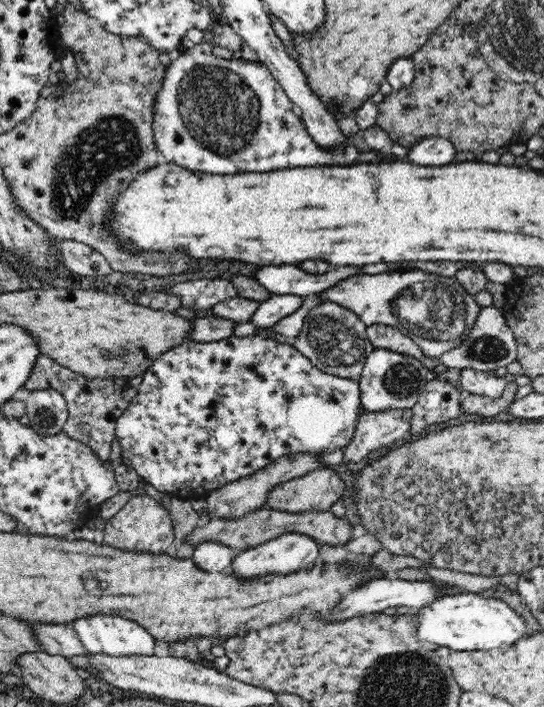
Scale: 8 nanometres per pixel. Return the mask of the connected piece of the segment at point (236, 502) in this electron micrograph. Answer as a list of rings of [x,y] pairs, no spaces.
[[[310,453],[284,455],[276,462],[270,463],[253,475],[225,484],[223,487],[209,492],[204,498],[206,515],[208,515],[210,519],[232,520],[242,518],[248,513],[257,511],[258,509],[264,509],[269,492],[275,486],[302,476],[302,474],[306,474],[306,472],[310,472],[310,470],[316,470],[316,468],[322,467],[322,462],[320,462],[319,459],[320,456],[321,455],[313,455]]]

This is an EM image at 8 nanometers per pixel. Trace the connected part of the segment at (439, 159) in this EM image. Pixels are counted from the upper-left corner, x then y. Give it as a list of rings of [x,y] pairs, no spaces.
[[[430,136],[420,138],[408,148],[406,157],[413,164],[422,166],[444,166],[455,163],[457,151],[454,145],[445,138]]]

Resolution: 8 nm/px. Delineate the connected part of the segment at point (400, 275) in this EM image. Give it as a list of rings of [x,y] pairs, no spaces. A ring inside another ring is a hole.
[[[421,269],[398,270],[375,275],[360,273],[350,276],[350,278],[344,278],[340,282],[336,282],[334,286],[330,286],[328,290],[322,290],[313,296],[319,298],[318,304],[333,302],[348,308],[356,313],[367,327],[383,324],[400,329],[400,332],[409,336],[430,358],[436,358],[450,348],[454,348],[456,344],[460,344],[460,340],[474,328],[474,322],[482,307],[476,302],[475,296],[469,295],[453,277],[444,277],[441,273],[436,274],[430,270],[424,272]]]

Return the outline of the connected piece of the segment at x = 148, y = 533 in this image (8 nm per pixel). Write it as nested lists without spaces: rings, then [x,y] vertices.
[[[150,495],[131,498],[116,516],[110,519],[103,530],[103,544],[123,551],[164,553],[173,549],[175,539],[172,519],[168,510]]]

